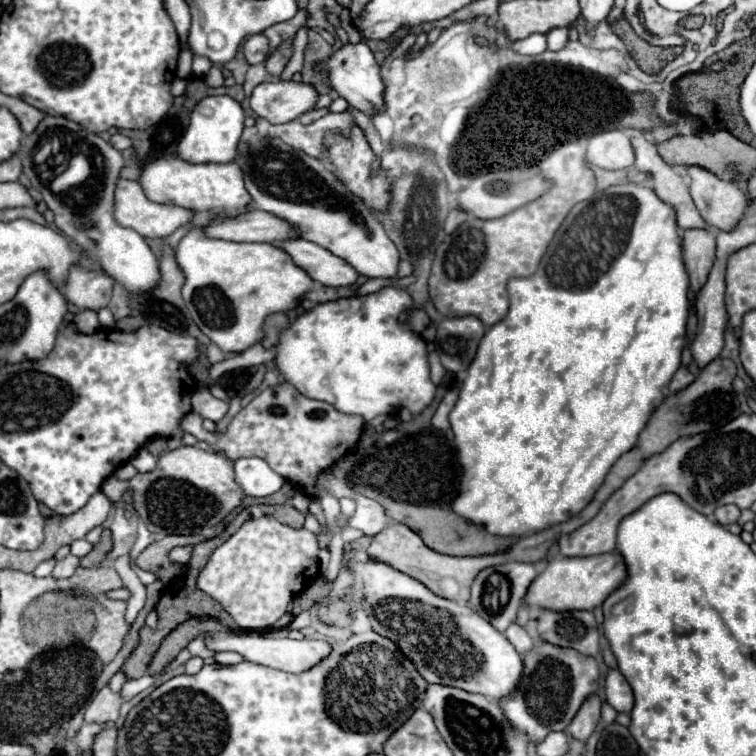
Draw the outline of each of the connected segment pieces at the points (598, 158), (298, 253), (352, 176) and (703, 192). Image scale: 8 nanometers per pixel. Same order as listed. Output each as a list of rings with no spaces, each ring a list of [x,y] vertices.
[[[616,129],[616,131],[604,131],[592,135],[588,141],[586,159],[590,165],[608,171],[618,171],[634,165],[636,155],[634,155],[630,135],[626,131]]]
[[[288,239],[274,245],[284,249],[292,257],[296,267],[304,269],[312,277],[312,281],[318,281],[322,285],[330,287],[352,285],[358,277],[354,267],[348,265],[344,259],[332,255],[330,251],[306,239]]]
[[[354,127],[348,137],[338,133],[338,131],[328,133],[324,137],[324,143],[326,143],[328,153],[330,153],[330,165],[342,175],[342,179],[346,181],[348,191],[354,191],[354,195],[358,195],[370,211],[384,211],[388,207],[388,201],[390,201],[388,183],[382,175],[382,171],[378,171],[378,175],[370,175],[370,165],[374,161],[374,153],[372,153],[362,129]]]
[[[686,167],[690,177],[690,195],[702,219],[716,229],[732,229],[742,217],[748,199],[732,181],[724,181],[704,167]]]

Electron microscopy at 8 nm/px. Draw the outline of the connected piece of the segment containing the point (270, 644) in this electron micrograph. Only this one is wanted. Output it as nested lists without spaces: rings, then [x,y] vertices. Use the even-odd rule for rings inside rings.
[[[222,631],[222,633],[214,633],[214,635],[206,635],[206,647],[210,651],[236,651],[240,653],[246,661],[258,663],[258,665],[266,665],[266,667],[274,667],[280,671],[288,671],[288,673],[302,673],[310,667],[314,667],[316,663],[320,663],[328,653],[330,653],[330,645],[326,641],[312,641],[312,639],[302,639],[302,641],[292,641],[292,639],[274,639],[274,637],[266,637],[260,631]]]

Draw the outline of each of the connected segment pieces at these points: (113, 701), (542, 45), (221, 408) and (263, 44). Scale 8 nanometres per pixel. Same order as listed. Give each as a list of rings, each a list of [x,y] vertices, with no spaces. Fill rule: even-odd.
[[[104,687],[94,701],[90,703],[88,711],[86,711],[86,721],[94,721],[94,723],[108,723],[108,721],[116,721],[118,719],[118,711],[120,711],[122,699],[118,693],[112,693],[110,687]]]
[[[530,35],[526,39],[514,41],[512,43],[512,51],[520,53],[520,55],[538,55],[542,51],[546,51],[546,37],[544,35]]]
[[[200,387],[200,389],[192,395],[192,411],[200,413],[204,419],[220,421],[220,419],[226,415],[226,411],[228,411],[228,403],[216,399],[216,397],[208,391],[208,387]]]
[[[264,35],[248,37],[246,43],[242,45],[242,53],[244,53],[244,59],[248,61],[248,65],[262,63],[268,55],[268,39]]]

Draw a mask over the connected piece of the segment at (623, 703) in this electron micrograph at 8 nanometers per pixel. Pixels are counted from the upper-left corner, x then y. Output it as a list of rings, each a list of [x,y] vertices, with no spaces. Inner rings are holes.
[[[610,671],[606,677],[606,701],[618,713],[630,713],[634,707],[634,695],[620,671]]]

